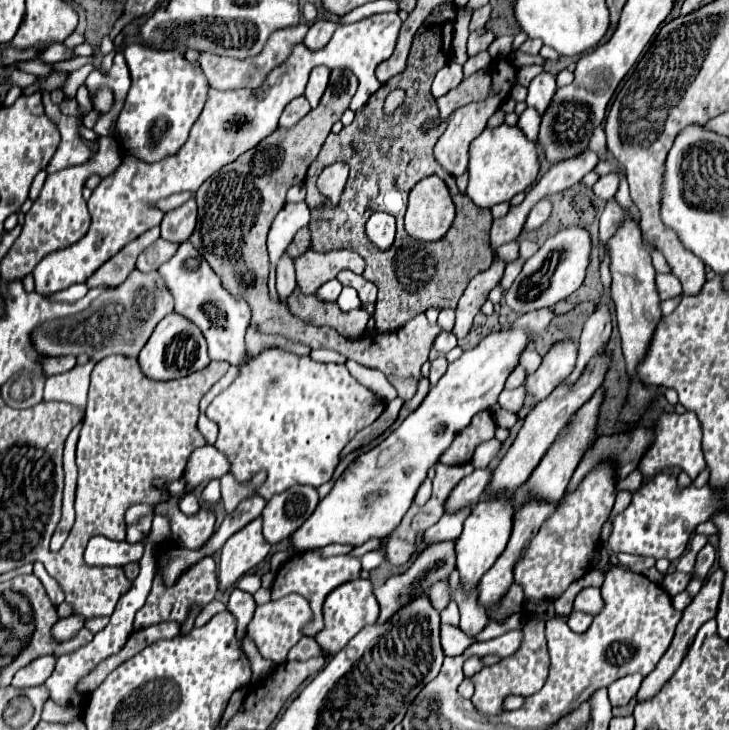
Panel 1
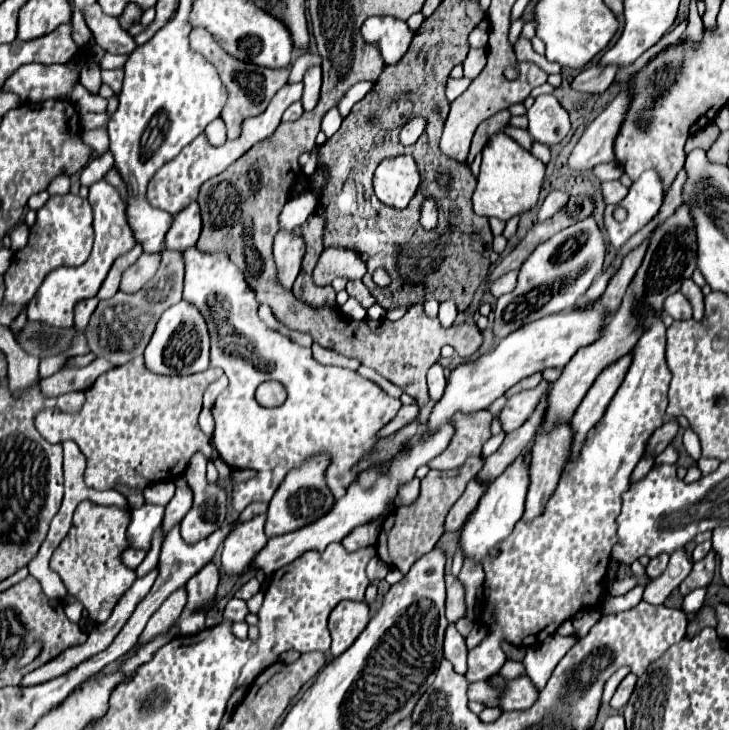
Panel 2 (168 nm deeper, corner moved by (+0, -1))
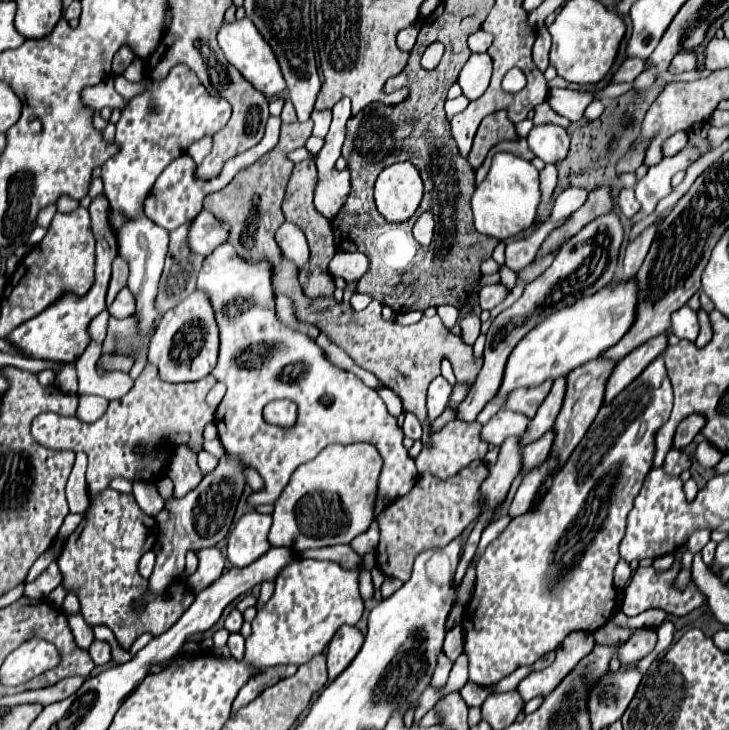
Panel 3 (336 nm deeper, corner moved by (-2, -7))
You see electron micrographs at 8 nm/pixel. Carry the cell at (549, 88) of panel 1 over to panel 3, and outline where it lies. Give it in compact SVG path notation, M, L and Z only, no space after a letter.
M540 124L530 130L528 146L538 158L554 164L554 162L566 158L568 146L570 146L570 136L558 124Z

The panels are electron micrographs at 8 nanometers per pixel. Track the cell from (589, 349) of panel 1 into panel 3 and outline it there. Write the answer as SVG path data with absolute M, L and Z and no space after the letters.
M652 224L650 228L646 228L634 242L630 242L626 246L626 256L624 256L624 268L622 268L622 282L628 282L636 276L636 272L640 270L640 264L644 262L644 256L648 254L648 248L654 240L658 224Z

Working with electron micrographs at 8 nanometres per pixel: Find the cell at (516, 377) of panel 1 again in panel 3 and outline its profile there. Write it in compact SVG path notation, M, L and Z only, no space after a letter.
M546 380L544 384L536 386L536 388L518 388L516 392L512 392L506 402L504 408L512 410L512 412L522 412L528 418L532 418L538 410L538 406L542 404L542 400L546 398L546 394L550 392L552 380Z

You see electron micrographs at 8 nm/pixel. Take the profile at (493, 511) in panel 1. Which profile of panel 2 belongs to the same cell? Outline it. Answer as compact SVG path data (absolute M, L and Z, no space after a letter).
M522 450L520 456L496 480L490 482L476 512L468 518L466 526L462 528L460 544L464 548L466 558L474 558L480 562L488 554L498 554L494 550L496 544L502 542L512 532L514 524L522 518L528 486L530 486L530 450Z

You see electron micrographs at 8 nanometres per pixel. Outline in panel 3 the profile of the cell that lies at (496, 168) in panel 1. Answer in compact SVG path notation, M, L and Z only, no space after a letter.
M496 152L488 176L472 196L474 226L480 234L494 236L498 240L510 240L530 228L540 206L540 196L538 170L528 160L522 160L512 152Z

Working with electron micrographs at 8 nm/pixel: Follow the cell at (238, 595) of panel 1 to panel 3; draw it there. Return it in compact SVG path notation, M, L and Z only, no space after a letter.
M232 610L230 614L228 614L228 618L226 618L226 622L224 622L224 626L226 626L226 630L228 632L238 632L240 630L240 626L242 626L242 612L240 610Z

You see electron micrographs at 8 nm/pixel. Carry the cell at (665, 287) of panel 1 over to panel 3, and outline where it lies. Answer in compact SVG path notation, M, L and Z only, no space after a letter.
M684 306L676 312L672 312L672 332L678 338L686 338L686 340L696 340L698 336L698 320L696 320L696 312L690 306Z

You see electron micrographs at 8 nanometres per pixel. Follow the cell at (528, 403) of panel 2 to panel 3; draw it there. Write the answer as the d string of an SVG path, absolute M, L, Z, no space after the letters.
M500 408L490 422L482 428L482 438L488 444L500 446L508 436L522 436L526 426L528 426L528 418L524 414L518 412L510 412L506 408Z

